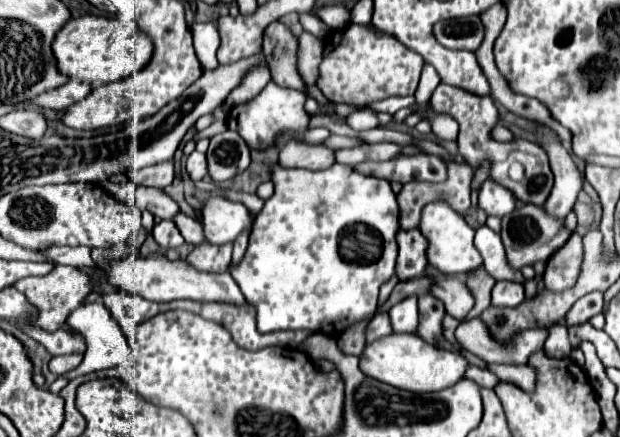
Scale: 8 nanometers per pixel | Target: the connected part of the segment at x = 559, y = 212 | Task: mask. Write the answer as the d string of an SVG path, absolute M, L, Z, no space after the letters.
M537 124L535 138L537 138L537 144L547 152L551 170L555 174L555 186L543 208L555 218L565 218L567 212L573 208L579 192L583 190L585 176L575 166L569 152L563 148L559 136L549 126Z

